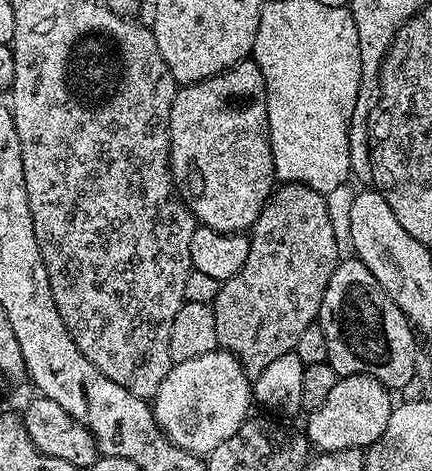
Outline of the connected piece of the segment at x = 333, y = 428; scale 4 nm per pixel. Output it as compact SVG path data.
M344 376L333 386L329 398L321 406L310 409L305 427L305 435L312 445L316 444L319 452L336 452L350 448L371 447L385 426L389 426L389 414L393 407L392 393L372 376Z

